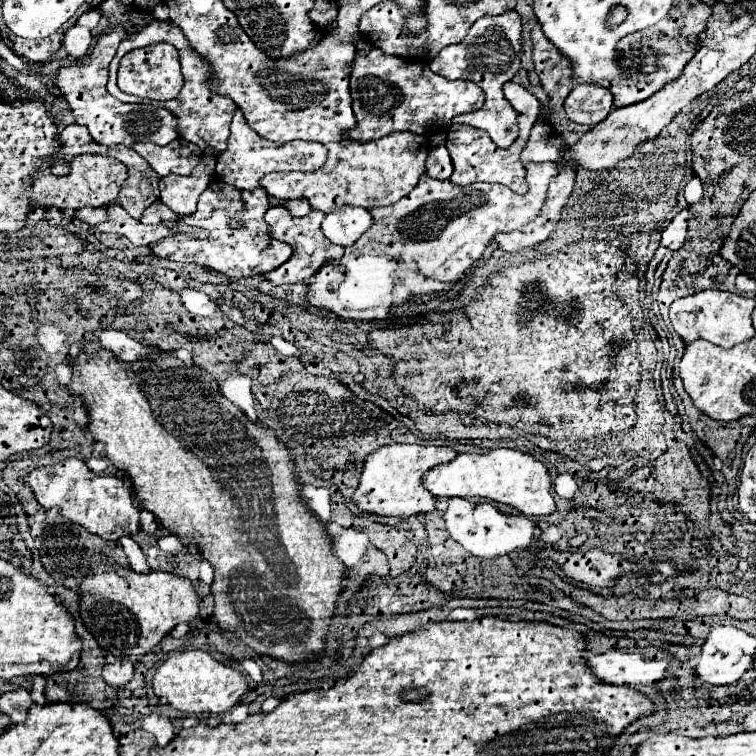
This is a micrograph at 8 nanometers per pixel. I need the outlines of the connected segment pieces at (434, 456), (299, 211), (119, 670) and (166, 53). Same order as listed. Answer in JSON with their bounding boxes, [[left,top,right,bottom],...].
[[352,445,458,519],[284,199,312,217],[102,659,134,687],[118,43,182,101]]

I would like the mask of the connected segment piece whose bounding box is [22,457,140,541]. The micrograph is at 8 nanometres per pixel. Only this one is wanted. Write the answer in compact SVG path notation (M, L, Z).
M68 457L56 465L36 467L22 477L22 481L34 491L42 507L60 507L62 515L72 523L86 527L106 541L118 541L124 533L136 533L140 529L140 509L130 487L124 487L124 479L116 475L96 475L86 467L82 459Z

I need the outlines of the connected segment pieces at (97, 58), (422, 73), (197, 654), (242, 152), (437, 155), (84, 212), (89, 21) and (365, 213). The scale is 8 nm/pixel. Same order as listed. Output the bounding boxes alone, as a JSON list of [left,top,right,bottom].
[[54,27,178,147],[348,49,484,141],[152,651,248,713],[216,111,328,189],[426,145,452,179],[74,207,106,225],[76,9,100,29],[322,205,374,247]]

